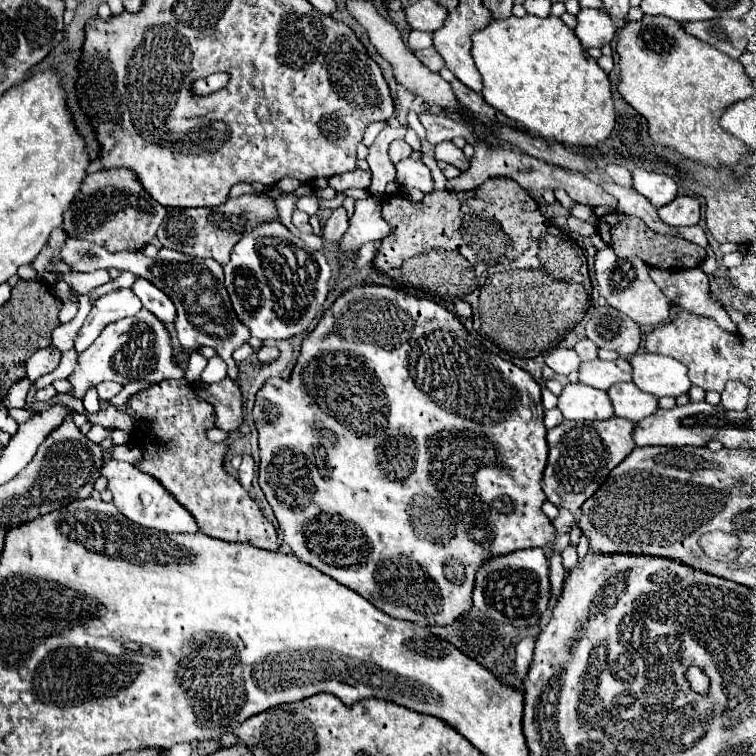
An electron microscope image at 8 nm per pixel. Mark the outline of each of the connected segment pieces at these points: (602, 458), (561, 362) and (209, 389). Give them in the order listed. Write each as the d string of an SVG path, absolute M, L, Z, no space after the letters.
M609 418L597 422L561 422L547 432L549 460L543 474L543 492L547 500L559 508L567 508L577 514L585 500L589 500L605 482L609 472L623 462L623 458L635 448L631 438L633 422L625 418Z
M557 348L553 350L551 354L545 356L545 364L555 372L555 374L561 374L561 376L567 376L569 372L577 370L579 366L579 356L573 348Z
M227 376L217 384L201 384L195 388L195 394L217 410L217 420L215 420L217 428L225 432L233 432L241 426L243 394L237 380Z

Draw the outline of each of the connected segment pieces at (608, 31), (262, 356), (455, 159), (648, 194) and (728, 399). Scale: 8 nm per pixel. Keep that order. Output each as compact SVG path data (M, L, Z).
M581 8L581 12L577 14L577 28L575 34L581 40L583 48L601 48L605 44L609 44L615 36L615 24L609 18L609 14L605 14L603 8Z
M261 346L259 350L257 350L257 360L261 360L261 362L273 362L273 360L277 360L279 358L279 348L277 346Z
M441 142L441 144L437 144L435 146L435 160L443 160L443 162L449 162L449 164L455 164L461 170L469 168L469 162L465 160L463 152L453 142Z
M639 168L633 170L633 186L639 194L643 194L657 208L669 204L679 192L679 186L675 184L671 176L649 172L649 170L639 170Z
M729 380L721 392L721 406L725 410L745 410L749 404L749 388L737 380Z

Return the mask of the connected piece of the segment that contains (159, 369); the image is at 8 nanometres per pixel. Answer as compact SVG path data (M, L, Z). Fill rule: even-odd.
M141 308L133 318L123 318L105 326L89 350L79 354L79 364L69 376L69 382L73 384L71 394L75 398L83 398L89 386L95 386L103 380L115 380L119 384L147 380L149 384L157 384L179 374L181 372L173 364L173 340L169 330L155 314Z

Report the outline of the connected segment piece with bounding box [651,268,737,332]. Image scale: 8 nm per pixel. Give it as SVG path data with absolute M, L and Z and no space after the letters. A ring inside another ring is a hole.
M651 268L651 278L665 292L665 296L671 298L673 304L683 306L693 314L713 318L717 326L727 332L737 332L735 322L729 318L723 306L709 298L709 278L701 268L683 272Z

